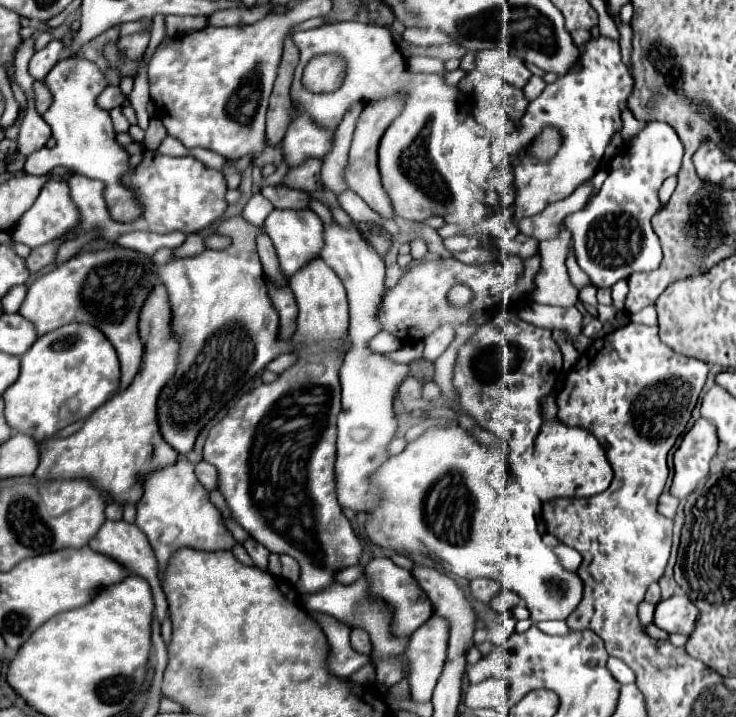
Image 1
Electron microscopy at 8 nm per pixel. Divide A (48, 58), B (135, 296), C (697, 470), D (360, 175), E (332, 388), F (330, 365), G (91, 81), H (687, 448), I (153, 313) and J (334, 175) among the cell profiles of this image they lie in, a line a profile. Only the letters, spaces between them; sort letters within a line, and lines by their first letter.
A
B
C H
D
E F
G
I
J

